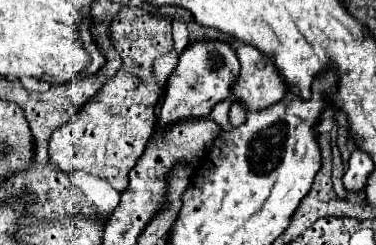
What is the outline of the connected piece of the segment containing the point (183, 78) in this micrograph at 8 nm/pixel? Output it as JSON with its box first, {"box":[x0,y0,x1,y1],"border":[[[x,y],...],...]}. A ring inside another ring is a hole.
{"box":[159,40,239,126],"border":[[[205,40],[189,44],[179,56],[179,64],[165,86],[165,100],[159,106],[159,126],[167,126],[175,120],[191,116],[207,116],[211,108],[231,94],[231,86],[239,72],[239,60],[235,50],[225,42]]]}

